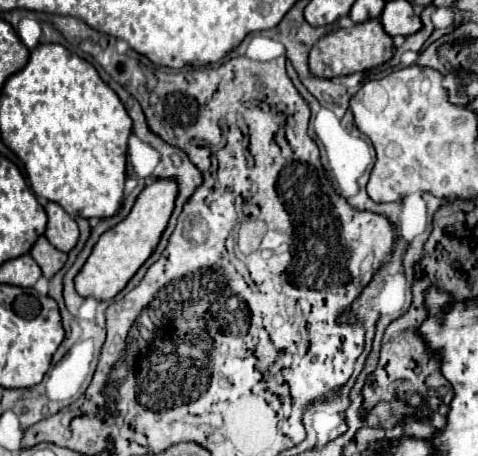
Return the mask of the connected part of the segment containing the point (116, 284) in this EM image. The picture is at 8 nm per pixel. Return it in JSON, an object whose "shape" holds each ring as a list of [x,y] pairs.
{"shape":[[[157,179],[147,185],[137,197],[129,217],[115,225],[111,231],[103,233],[97,245],[93,247],[91,257],[83,265],[81,273],[75,277],[75,289],[81,297],[95,297],[101,301],[113,299],[117,293],[125,289],[125,285],[133,279],[139,267],[153,255],[157,249],[163,231],[171,219],[175,209],[175,199],[179,195],[179,185],[175,179]]]}

